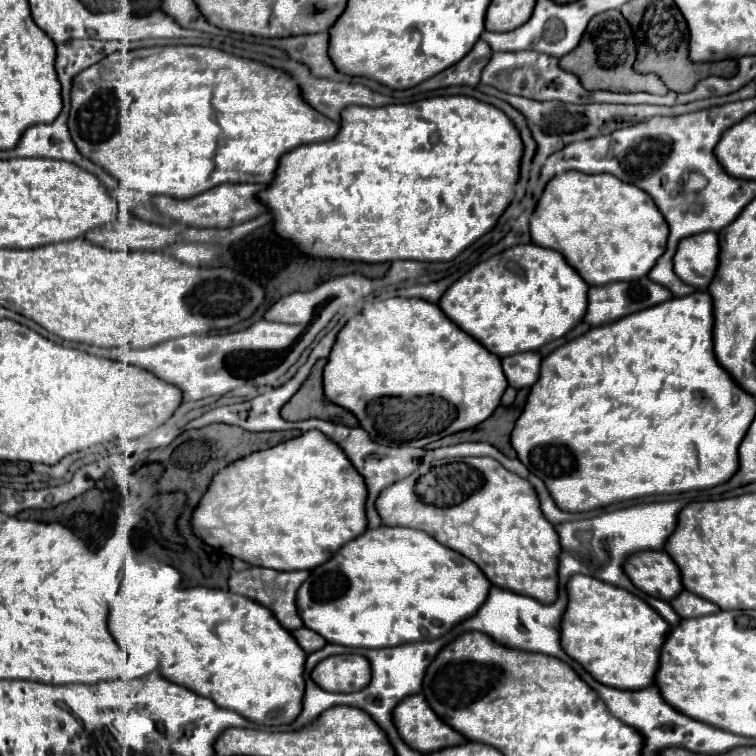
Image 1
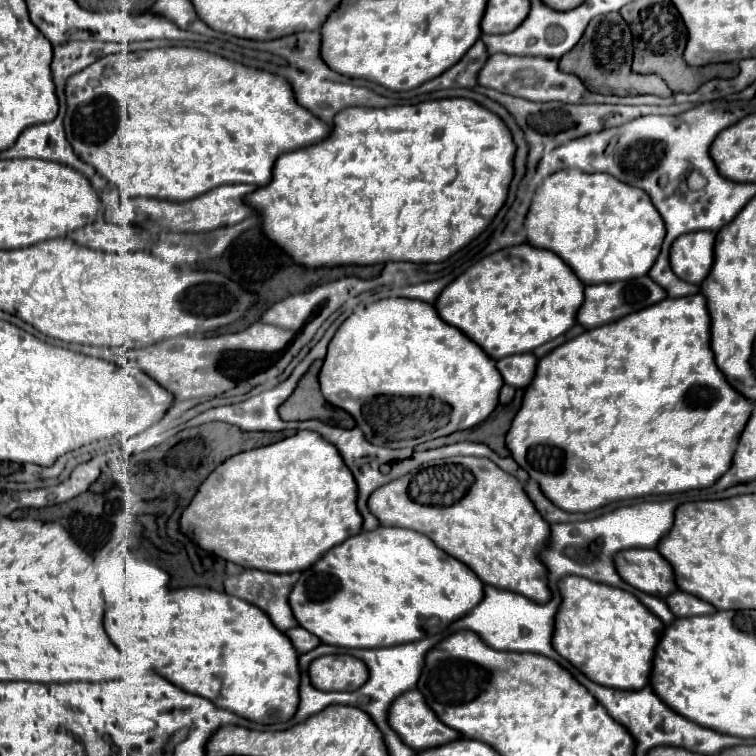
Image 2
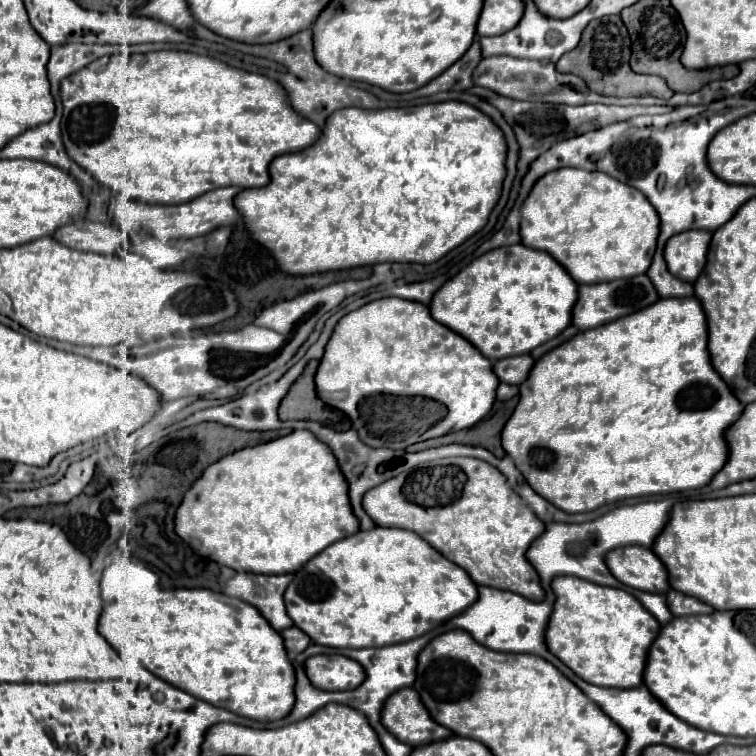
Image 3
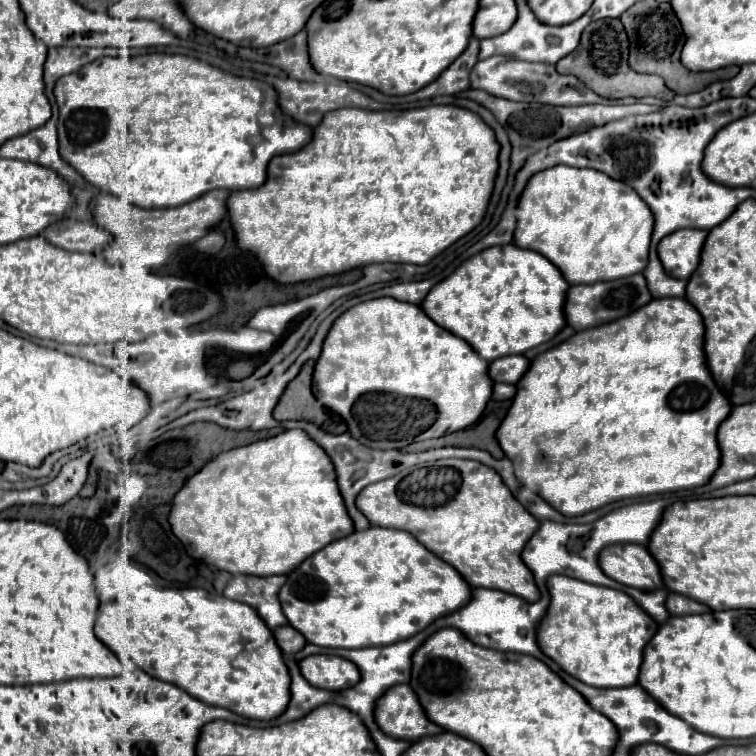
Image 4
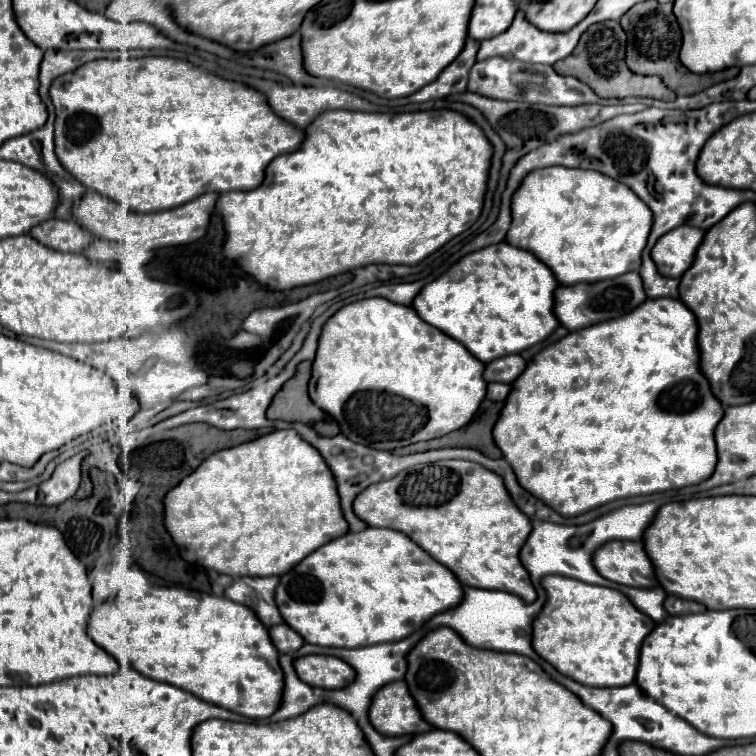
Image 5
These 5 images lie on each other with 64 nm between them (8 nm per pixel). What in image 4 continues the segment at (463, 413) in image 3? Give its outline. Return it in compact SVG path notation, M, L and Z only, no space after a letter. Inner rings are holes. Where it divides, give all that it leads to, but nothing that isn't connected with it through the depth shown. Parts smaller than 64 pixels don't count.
M376 298L348 308L334 320L314 366L312 394L324 408L336 412L346 422L350 436L360 444L378 450L400 450L412 442L440 438L472 426L490 400L492 380L488 376L488 362L462 338L436 326L422 308L394 298ZM432 410L434 420L430 420ZM422 424L428 428L418 430Z

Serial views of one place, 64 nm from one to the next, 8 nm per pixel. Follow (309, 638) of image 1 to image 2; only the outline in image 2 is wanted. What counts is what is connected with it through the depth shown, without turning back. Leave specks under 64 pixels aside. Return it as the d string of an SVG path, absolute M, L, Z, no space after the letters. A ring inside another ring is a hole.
M300 626L298 628L290 628L290 632L286 632L286 636L290 638L290 642L296 648L296 652L300 650L300 654L304 654L304 652L308 652L308 650L312 650L312 648L316 648L320 644L320 640L316 636L312 636L310 632L306 632Z

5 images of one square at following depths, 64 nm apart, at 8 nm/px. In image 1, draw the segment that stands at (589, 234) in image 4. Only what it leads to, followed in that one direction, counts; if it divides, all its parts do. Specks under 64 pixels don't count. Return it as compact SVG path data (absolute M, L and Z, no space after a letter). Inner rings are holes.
M578 170L562 172L554 176L530 216L530 236L532 242L544 248L554 248L566 262L586 280L588 286L618 282L618 280L638 280L646 276L656 260L664 254L668 224L652 198L638 186L626 184L612 174L584 174Z

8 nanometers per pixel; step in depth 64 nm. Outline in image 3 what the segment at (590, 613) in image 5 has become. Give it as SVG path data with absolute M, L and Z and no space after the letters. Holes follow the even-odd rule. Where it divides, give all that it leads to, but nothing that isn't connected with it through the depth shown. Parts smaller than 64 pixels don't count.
M574 576L552 580L556 594L550 624L546 626L546 644L576 676L598 686L634 688L642 684L646 654L660 632L658 620L628 592L600 586Z

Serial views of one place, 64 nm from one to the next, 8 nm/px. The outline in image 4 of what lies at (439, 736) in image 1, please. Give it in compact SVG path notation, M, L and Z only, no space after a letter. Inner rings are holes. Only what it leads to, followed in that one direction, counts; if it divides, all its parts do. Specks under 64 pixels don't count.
M396 684L378 698L374 720L388 736L410 742L442 732L440 726L426 718L416 694L408 684Z

